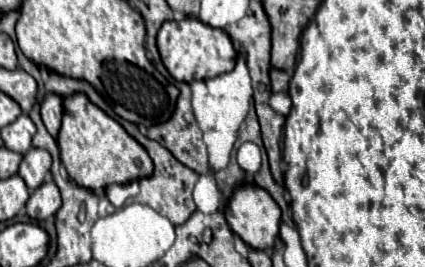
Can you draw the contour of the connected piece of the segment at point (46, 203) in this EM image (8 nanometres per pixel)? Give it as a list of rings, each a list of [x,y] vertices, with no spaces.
[[[50,181],[50,183],[42,183],[38,189],[32,191],[32,195],[26,203],[26,213],[34,221],[44,221],[50,215],[54,215],[60,205],[62,205],[60,191],[58,191],[56,183]]]

